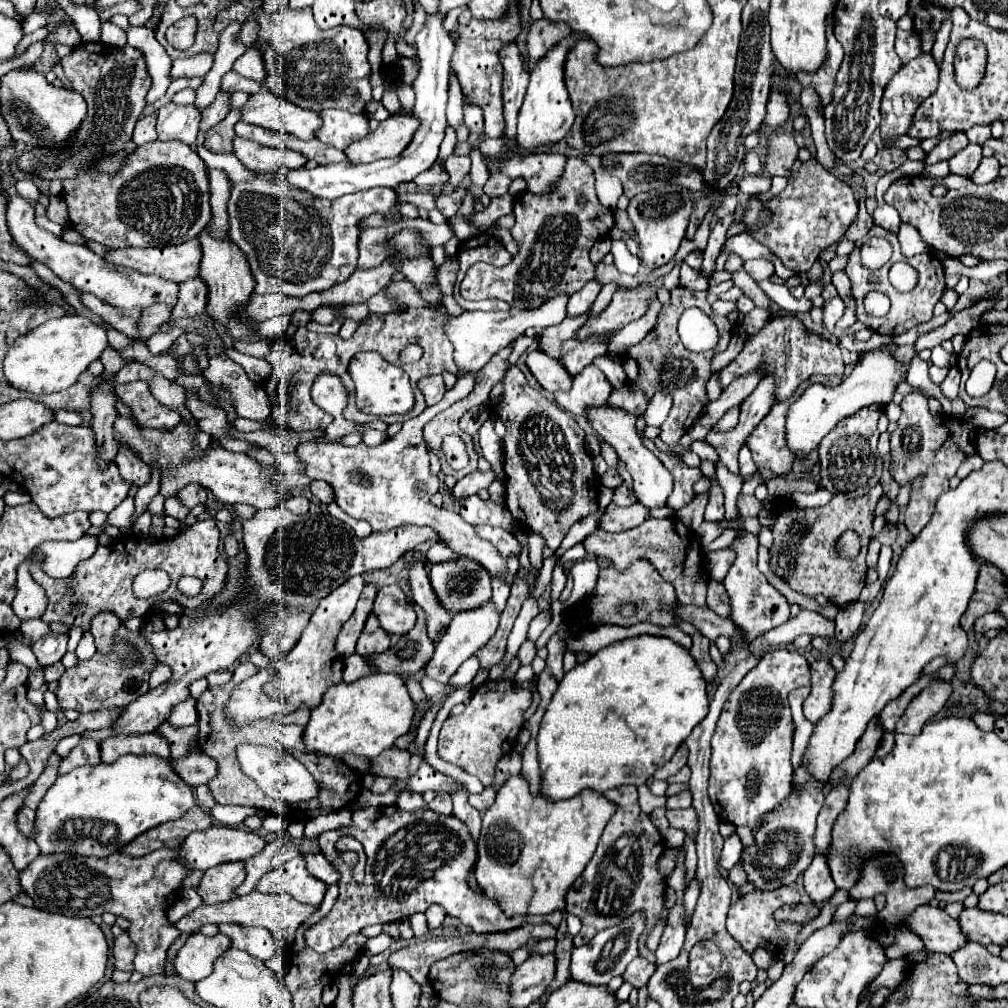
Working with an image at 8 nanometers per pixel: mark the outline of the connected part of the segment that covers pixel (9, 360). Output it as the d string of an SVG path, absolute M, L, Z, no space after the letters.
M67 314L63 318L49 320L29 334L17 338L5 356L3 372L9 384L19 390L27 390L33 394L61 392L75 384L79 374L83 374L107 346L109 342L105 326L99 326L79 314Z

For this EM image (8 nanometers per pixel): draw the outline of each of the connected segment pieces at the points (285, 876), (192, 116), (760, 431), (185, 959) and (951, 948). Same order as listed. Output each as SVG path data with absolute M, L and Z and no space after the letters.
M299 854L297 858L287 860L285 864L267 872L259 880L257 890L263 894L287 892L293 898L299 898L301 902L319 904L323 900L323 894L327 892L327 884L319 882L317 878L311 878L305 868L305 856Z
M165 104L157 114L157 132L159 140L181 140L187 144L195 144L201 122L201 110L195 104Z
M799 388L795 396L791 396L785 402L773 404L771 412L763 418L763 422L753 430L753 434L747 438L747 446L753 454L753 462L757 468L771 470L775 474L785 474L789 472L795 454L787 448L785 440L785 420L787 420L787 410L799 398L803 390Z
M191 934L183 948L177 952L175 968L183 980L197 982L213 972L213 964L219 956L225 954L233 946L229 936L205 936L205 934Z
M919 906L905 924L923 938L925 948L931 952L953 954L969 942L959 922L937 906Z

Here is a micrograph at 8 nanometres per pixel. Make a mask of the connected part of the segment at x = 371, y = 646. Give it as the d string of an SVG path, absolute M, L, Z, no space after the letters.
M371 614L357 642L357 654L361 654L363 658L371 658L375 654L383 654L387 648L389 648L389 634L379 626L375 614Z

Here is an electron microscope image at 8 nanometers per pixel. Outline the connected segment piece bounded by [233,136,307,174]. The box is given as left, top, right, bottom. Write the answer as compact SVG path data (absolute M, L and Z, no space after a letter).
M239 136L233 138L233 152L243 162L243 166L247 166L249 170L269 172L269 174L295 170L299 166L305 166L307 162L307 156L299 152L267 148L267 146L261 146L257 142L251 142Z

